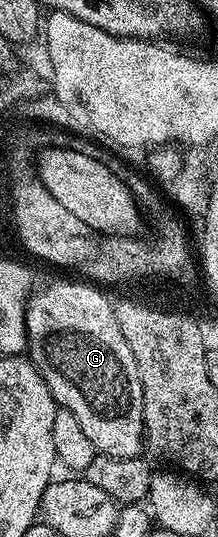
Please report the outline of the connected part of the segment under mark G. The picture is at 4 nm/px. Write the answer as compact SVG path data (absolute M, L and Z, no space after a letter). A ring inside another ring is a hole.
M71 280L57 281L46 289L36 290L27 309L27 356L43 375L58 406L69 409L71 415L79 419L87 439L91 439L98 453L119 459L142 456L146 448L143 383L139 379L139 367L135 367L135 355L131 355L131 347L127 347L127 339L123 339L123 331L119 331L114 302L109 302L96 284Z

